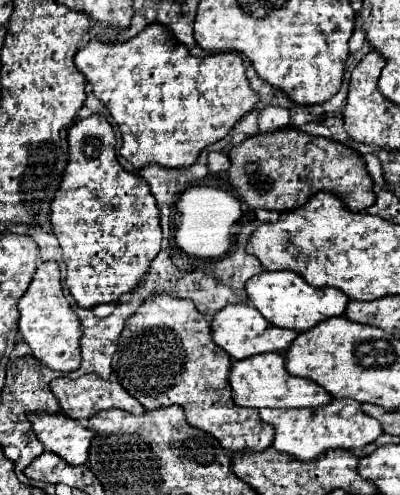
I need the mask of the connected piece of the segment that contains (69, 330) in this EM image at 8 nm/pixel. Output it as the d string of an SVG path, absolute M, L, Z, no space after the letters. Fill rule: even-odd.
M56 261L40 263L28 291L22 295L18 303L18 309L20 309L20 321L18 321L20 333L24 341L30 345L34 357L54 371L62 371L62 373L76 371L82 361L82 355L80 355L82 327L80 327L78 315L72 311L70 303L62 293L60 269Z

